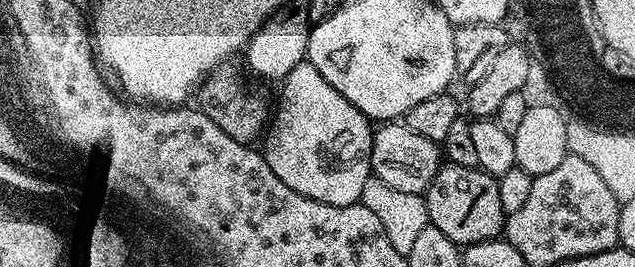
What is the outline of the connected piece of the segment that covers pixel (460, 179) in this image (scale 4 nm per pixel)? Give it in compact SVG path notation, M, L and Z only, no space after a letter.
M444 162L425 192L430 226L441 229L441 233L445 233L449 241L458 243L460 248L500 238L505 231L505 216L501 209L501 196L497 194L498 184L496 176L478 167Z

